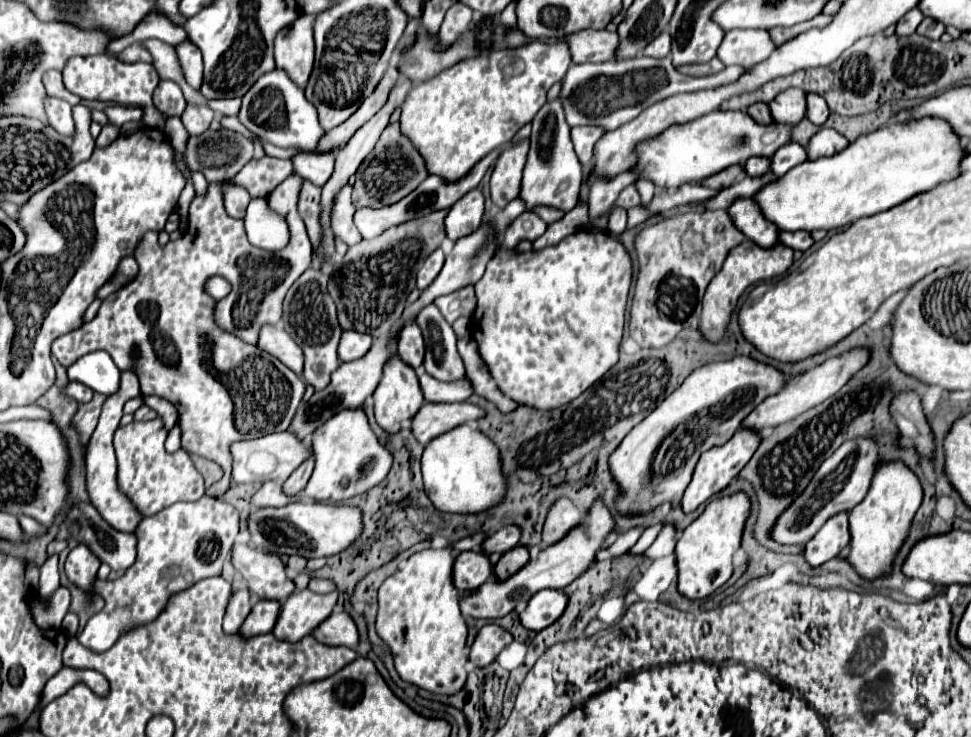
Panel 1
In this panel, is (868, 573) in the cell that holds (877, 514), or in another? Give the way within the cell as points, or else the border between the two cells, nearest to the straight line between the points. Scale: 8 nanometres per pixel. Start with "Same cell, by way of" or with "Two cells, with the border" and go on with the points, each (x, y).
Same cell, by way of (872, 544)

